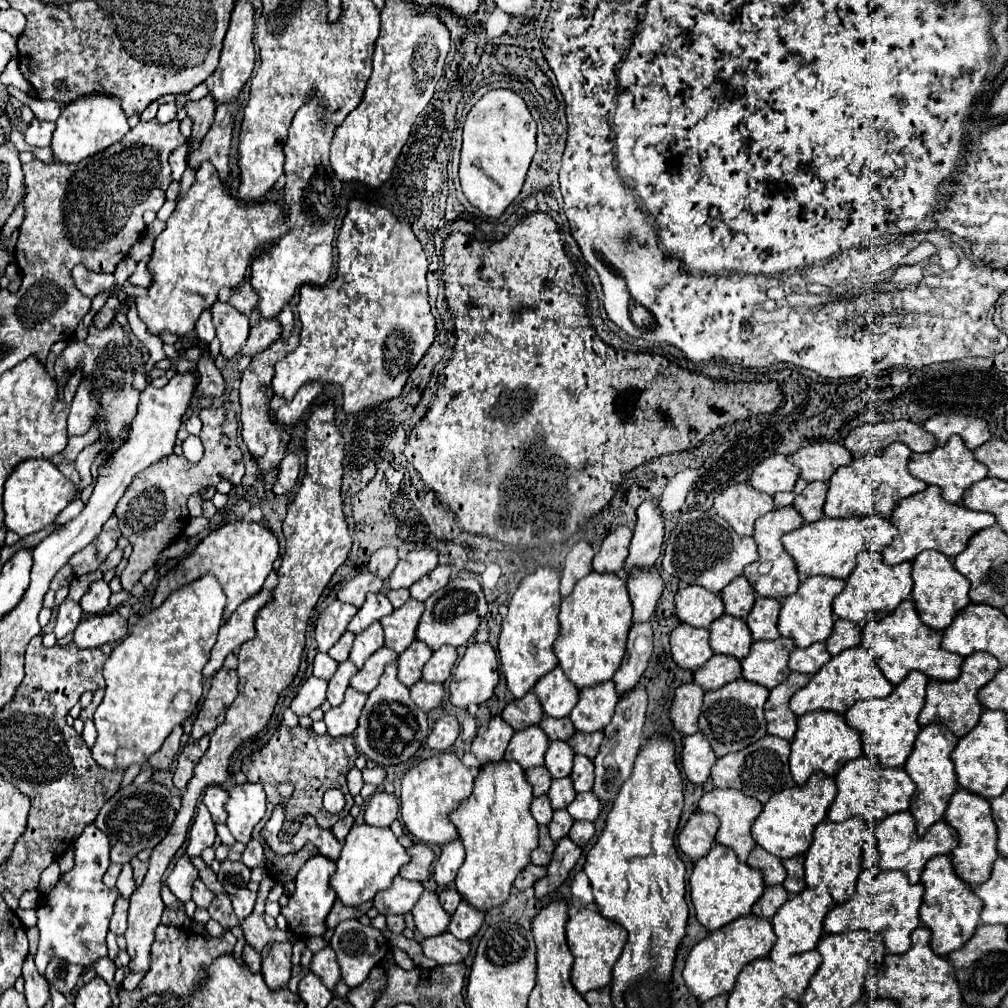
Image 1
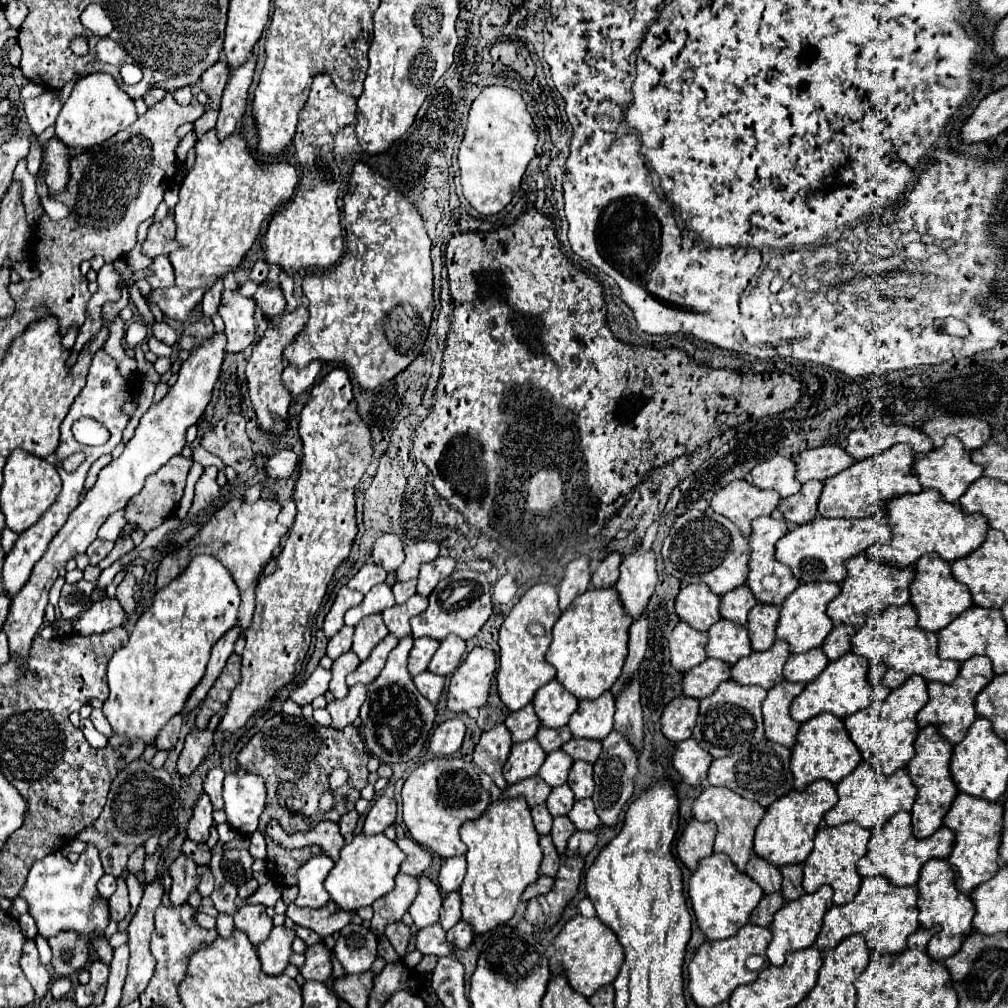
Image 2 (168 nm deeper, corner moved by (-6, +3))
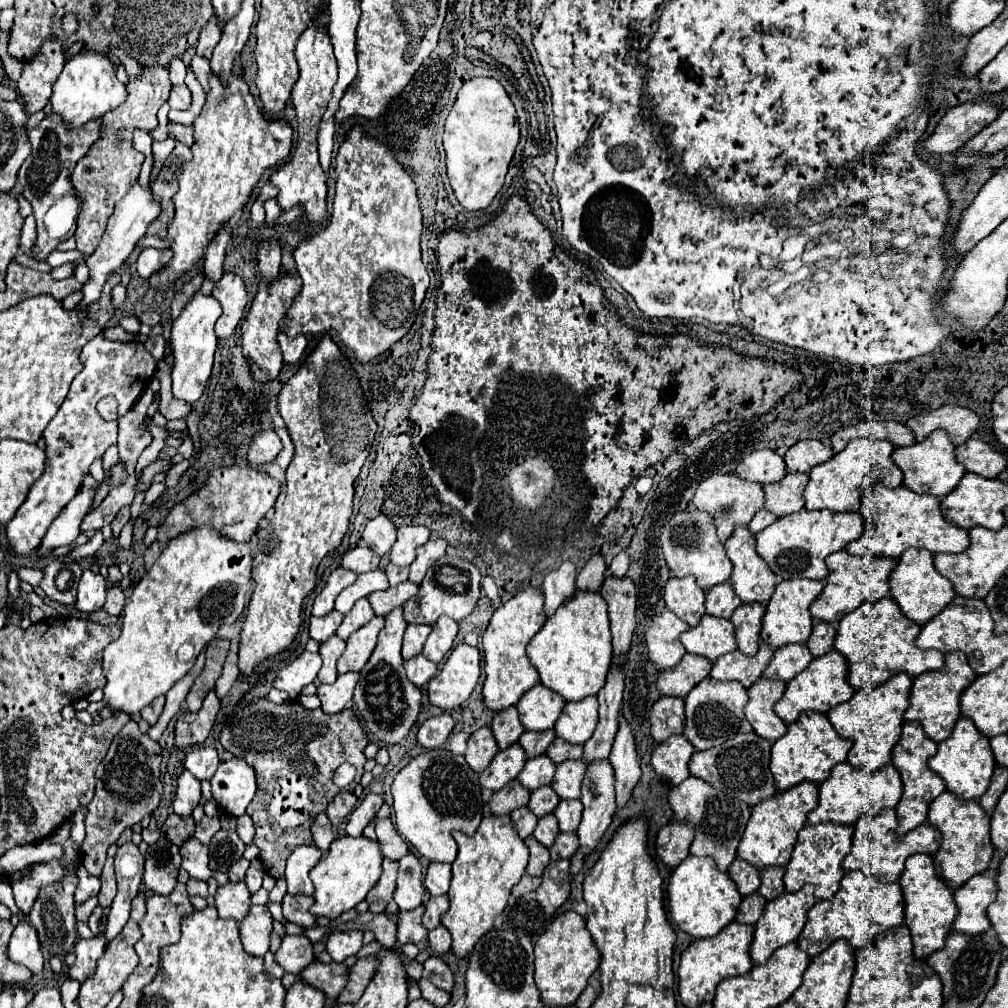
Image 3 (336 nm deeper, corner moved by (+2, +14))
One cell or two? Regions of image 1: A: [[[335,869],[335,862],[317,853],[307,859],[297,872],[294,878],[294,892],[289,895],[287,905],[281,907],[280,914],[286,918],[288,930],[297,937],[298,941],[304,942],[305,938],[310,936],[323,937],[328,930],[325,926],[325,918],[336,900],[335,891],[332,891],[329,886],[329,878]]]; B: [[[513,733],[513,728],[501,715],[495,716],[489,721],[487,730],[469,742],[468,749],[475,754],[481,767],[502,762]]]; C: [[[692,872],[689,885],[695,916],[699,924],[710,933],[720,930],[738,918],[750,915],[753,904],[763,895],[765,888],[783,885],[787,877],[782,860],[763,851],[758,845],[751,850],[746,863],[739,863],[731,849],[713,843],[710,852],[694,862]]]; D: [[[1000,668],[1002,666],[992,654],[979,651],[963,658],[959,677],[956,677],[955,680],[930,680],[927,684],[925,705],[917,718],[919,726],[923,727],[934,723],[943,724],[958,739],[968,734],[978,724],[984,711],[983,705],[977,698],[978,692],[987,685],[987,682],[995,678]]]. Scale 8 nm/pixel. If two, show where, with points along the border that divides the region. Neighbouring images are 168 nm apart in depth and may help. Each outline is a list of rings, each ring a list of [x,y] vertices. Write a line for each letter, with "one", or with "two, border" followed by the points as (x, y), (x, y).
A: one
B: one
C: two, border (746, 862), (760, 873), (765, 887)
D: one

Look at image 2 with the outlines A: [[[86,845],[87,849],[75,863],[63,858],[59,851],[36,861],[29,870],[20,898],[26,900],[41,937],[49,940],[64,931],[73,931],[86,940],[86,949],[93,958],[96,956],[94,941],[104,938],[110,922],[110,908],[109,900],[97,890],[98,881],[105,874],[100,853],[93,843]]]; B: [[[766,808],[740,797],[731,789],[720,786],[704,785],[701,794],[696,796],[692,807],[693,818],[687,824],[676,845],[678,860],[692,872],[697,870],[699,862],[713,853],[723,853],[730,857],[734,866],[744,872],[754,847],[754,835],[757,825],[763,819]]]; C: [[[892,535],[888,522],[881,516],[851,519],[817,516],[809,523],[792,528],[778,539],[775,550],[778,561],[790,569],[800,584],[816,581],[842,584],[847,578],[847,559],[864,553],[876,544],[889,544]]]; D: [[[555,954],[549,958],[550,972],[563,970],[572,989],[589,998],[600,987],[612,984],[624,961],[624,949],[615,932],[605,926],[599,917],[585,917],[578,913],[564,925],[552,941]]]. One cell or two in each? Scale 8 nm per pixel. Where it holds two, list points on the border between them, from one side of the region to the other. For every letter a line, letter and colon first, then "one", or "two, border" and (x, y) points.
A: one
B: two, border (693, 818), (700, 821), (710, 819), (715, 825), (716, 834), (712, 847), (714, 852)
C: one
D: one

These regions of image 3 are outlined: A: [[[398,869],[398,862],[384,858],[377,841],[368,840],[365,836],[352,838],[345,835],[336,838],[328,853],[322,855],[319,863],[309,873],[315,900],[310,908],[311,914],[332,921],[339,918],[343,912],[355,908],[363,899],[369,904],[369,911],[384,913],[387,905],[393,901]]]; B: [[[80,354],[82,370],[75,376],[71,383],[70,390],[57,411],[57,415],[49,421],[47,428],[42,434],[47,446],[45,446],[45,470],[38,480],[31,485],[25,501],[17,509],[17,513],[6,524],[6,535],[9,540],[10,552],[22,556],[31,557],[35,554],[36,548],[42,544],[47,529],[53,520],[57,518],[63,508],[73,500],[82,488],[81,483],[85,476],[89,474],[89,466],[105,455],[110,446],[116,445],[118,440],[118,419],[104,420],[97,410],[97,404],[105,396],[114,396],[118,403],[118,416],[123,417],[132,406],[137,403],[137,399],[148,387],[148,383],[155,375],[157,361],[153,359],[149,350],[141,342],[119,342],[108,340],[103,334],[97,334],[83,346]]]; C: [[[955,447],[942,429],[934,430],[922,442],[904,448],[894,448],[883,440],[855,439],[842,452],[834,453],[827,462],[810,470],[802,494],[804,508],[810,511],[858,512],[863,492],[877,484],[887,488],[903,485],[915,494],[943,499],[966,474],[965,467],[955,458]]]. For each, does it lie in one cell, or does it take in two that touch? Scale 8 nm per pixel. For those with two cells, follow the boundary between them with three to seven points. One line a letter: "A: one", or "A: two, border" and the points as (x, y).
A: two, border (383, 857), (380, 875), (364, 898)
B: one
C: two, border (895, 448), (890, 453), (890, 459), (901, 472), (902, 484)

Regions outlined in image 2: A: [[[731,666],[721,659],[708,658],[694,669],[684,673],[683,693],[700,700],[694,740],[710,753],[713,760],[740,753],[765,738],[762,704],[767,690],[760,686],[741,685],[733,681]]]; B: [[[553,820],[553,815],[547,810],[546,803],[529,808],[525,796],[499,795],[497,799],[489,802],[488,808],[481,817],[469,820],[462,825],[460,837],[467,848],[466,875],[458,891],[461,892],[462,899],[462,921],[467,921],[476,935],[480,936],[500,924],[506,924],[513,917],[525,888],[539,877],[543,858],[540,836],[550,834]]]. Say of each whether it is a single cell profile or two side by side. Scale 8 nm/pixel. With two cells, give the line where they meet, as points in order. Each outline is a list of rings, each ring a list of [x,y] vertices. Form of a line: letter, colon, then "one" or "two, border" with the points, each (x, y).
A: two, border (729, 679), (723, 681), (709, 695), (700, 700)
B: two, border (531, 808), (531, 820), (539, 836)

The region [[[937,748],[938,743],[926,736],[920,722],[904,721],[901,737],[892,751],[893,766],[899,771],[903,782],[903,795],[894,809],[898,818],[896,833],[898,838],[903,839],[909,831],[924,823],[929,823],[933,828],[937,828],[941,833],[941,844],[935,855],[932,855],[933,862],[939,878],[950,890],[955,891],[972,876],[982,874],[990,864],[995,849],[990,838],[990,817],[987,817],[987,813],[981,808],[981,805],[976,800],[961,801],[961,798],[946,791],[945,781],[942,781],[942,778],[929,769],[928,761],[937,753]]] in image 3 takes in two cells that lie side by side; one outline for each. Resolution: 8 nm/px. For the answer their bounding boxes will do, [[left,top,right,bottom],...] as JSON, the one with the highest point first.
[[892,721,946,839],[926,791,995,891]]

